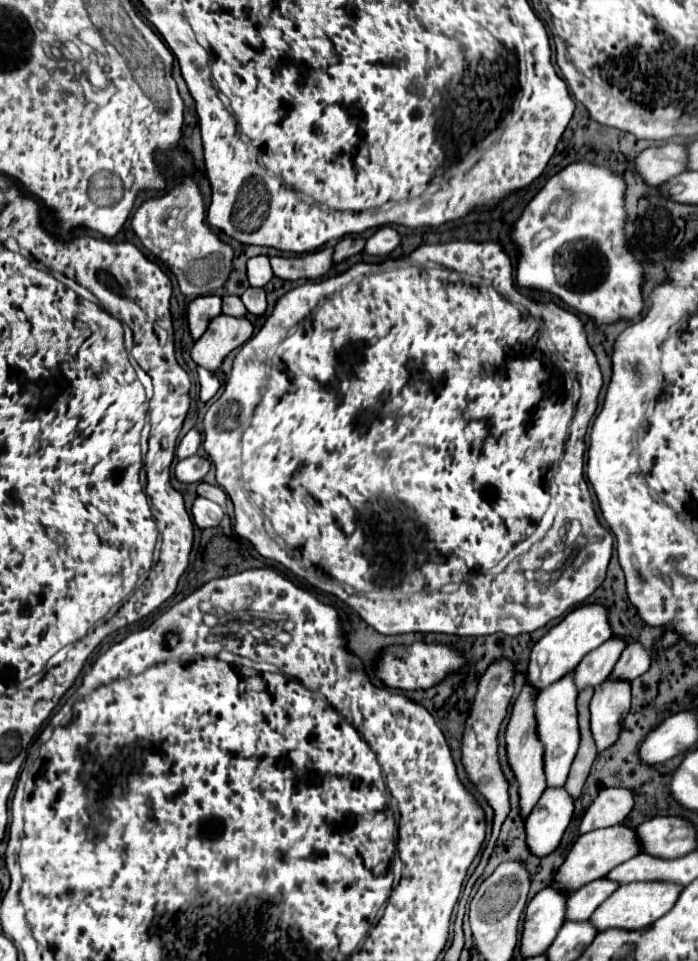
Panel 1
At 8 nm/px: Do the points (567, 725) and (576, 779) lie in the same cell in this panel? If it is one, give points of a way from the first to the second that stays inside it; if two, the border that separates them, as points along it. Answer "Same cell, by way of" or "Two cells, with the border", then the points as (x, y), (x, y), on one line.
Two cells, with the border (564, 786), (580, 746), (579, 691)

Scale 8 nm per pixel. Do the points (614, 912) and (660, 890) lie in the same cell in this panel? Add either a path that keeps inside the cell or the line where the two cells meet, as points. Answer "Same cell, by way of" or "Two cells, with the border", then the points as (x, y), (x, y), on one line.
Same cell, by way of (638, 908)

